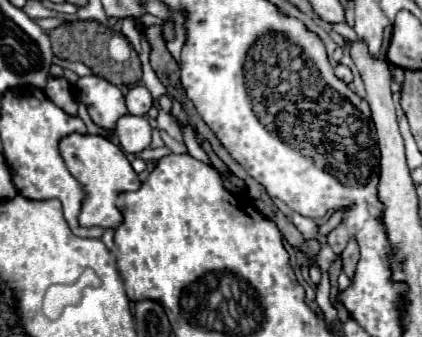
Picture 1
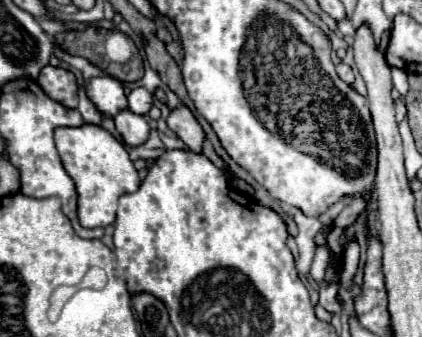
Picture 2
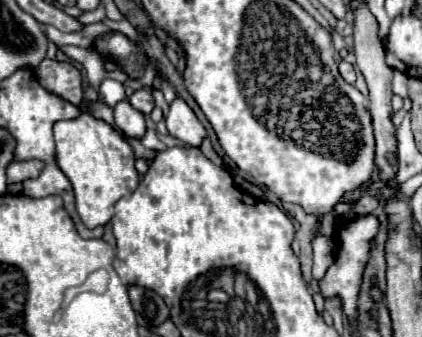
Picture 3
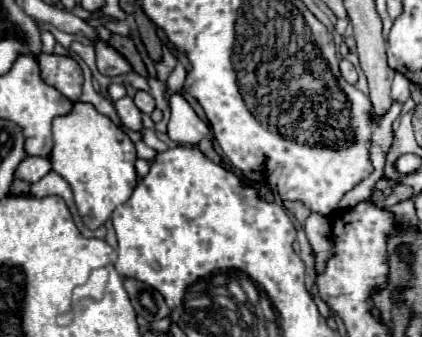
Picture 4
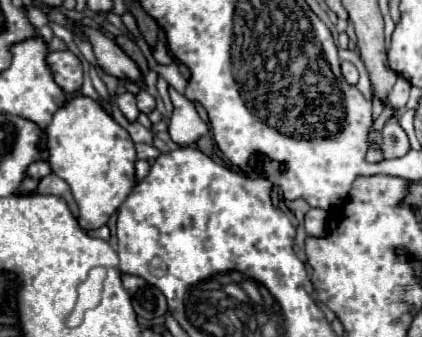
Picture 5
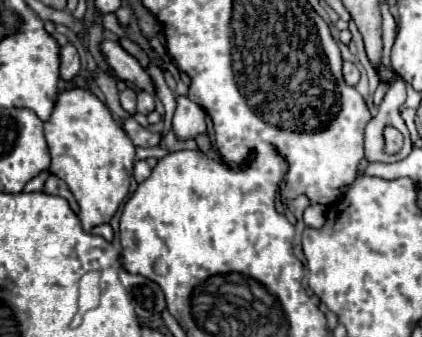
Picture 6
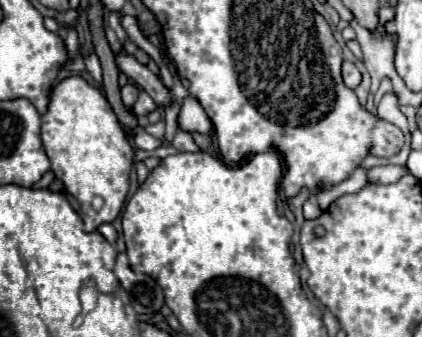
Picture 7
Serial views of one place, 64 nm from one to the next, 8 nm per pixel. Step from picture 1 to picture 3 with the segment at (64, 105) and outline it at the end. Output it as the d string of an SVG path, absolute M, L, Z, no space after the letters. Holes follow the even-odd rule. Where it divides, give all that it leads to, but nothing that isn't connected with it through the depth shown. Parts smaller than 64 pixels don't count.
M46 58L38 66L36 74L40 74L40 84L48 92L68 100L70 104L80 106L80 100L82 100L82 78L80 78L80 72L72 64L56 62L56 60L48 60Z

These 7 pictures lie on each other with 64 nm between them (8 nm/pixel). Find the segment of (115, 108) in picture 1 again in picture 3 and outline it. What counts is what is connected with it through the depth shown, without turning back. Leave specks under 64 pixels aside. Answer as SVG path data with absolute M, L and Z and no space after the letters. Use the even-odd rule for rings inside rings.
M102 80L100 82L100 90L98 90L98 98L100 102L104 102L106 106L114 108L120 100L126 100L126 94L124 94L124 86L116 80Z

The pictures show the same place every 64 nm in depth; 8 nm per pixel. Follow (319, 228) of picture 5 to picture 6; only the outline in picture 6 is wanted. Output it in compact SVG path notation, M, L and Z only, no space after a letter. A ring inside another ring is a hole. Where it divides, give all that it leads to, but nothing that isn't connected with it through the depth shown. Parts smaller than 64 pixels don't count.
M310 204L304 212L304 222L308 228L322 228L324 226L324 218L326 216L326 208L320 204Z

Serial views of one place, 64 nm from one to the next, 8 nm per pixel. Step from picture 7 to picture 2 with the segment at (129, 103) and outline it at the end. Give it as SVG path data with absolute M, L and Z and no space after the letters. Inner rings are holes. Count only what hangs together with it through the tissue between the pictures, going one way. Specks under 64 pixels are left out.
M122 110L120 114L116 114L114 122L116 122L118 134L122 136L124 146L134 148L134 146L142 146L148 140L150 128L148 128L148 122L144 120L144 116L132 114L130 110Z

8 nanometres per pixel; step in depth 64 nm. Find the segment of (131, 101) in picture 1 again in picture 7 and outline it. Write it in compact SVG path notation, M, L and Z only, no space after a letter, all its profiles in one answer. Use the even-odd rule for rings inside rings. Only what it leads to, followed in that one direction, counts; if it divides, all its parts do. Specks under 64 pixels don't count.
M140 90L140 96L138 96L138 100L136 100L136 104L134 104L132 110L134 110L134 114L148 116L152 110L156 110L156 102L144 90Z

